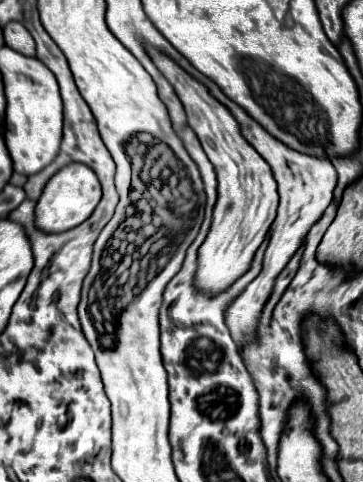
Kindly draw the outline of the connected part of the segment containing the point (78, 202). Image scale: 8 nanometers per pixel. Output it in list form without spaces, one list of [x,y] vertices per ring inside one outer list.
[[[60,169],[44,187],[36,209],[34,209],[34,223],[44,233],[64,233],[68,229],[74,229],[82,221],[90,217],[94,207],[100,201],[100,183],[92,169]]]

